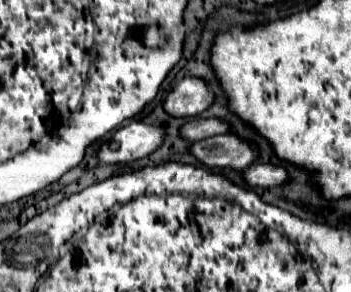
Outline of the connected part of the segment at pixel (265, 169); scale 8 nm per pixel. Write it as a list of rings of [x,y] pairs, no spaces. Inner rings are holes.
[[[251,164],[243,172],[245,180],[249,186],[261,186],[261,188],[271,188],[271,186],[281,186],[291,180],[289,172],[285,166],[275,166],[275,164]]]

